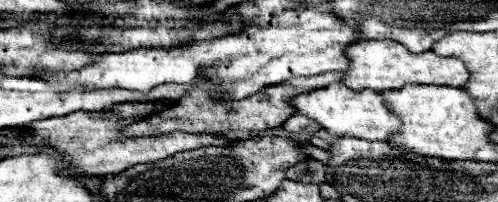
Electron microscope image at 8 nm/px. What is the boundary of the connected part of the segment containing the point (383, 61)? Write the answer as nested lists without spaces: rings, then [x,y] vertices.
[[[360,40],[348,48],[350,68],[346,86],[354,90],[372,88],[378,92],[384,90],[398,90],[406,84],[444,84],[444,86],[464,86],[466,80],[470,80],[468,68],[464,68],[464,62],[454,56],[438,56],[436,52],[428,50],[424,54],[414,54],[406,46],[394,42],[394,40]]]

